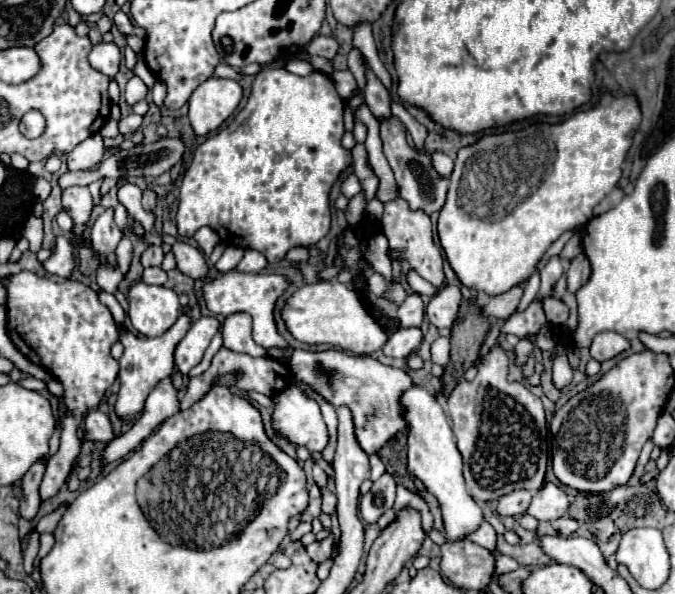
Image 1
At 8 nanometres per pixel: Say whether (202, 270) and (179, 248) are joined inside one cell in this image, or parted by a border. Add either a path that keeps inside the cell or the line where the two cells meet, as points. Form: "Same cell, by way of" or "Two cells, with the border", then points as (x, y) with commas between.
Same cell, by way of (183, 248)

